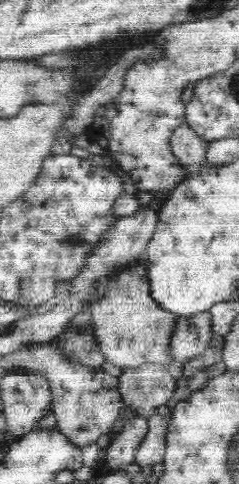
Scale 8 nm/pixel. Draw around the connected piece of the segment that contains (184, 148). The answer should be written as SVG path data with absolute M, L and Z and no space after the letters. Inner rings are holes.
M186 120L179 121L172 128L170 145L185 168L201 162L207 155L207 150L211 148L211 144L213 141L201 137Z

